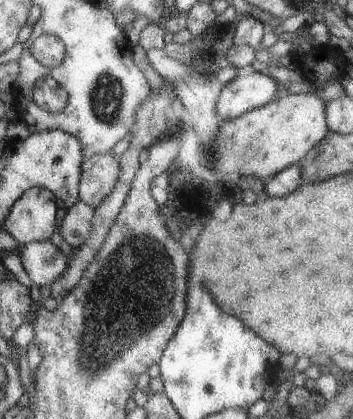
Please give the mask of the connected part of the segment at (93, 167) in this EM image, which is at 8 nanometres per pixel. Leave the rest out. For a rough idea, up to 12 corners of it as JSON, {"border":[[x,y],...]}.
{"border":[[83,160],[78,202],[95,209],[113,189],[118,160]]}

